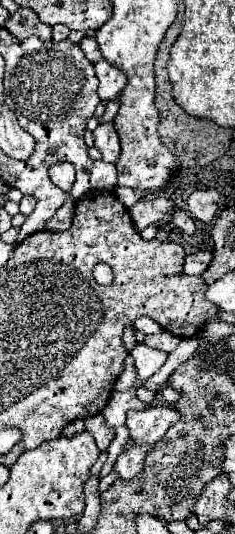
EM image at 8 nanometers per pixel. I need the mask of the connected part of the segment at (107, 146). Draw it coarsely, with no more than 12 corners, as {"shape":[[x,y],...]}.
{"shape":[[113,123],[93,131],[103,161],[119,161],[119,137]]}

